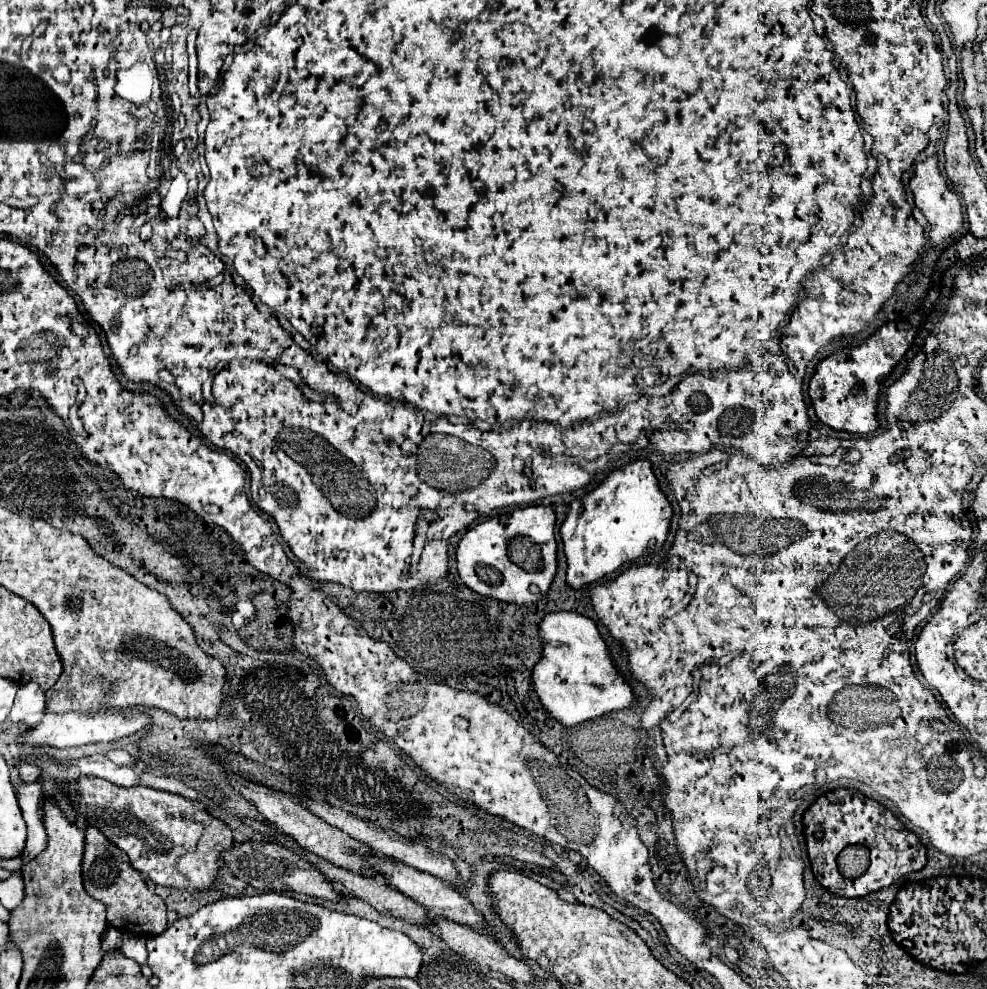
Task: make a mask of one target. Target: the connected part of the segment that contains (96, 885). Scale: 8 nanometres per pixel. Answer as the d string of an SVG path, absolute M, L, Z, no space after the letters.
M96 828L86 830L82 880L84 880L84 890L106 906L108 924L112 924L114 928L122 930L126 926L136 926L138 932L146 934L146 936L164 932L164 928L166 928L164 900L160 900L160 896L156 896L154 892L148 890L142 876L130 866L128 856L124 852L116 850L114 844L108 844L108 840L104 840L104 834Z

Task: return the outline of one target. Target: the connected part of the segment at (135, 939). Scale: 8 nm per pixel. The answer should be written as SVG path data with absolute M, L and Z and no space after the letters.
M122 936L122 946L120 952L130 958L136 960L140 966L146 964L146 936Z

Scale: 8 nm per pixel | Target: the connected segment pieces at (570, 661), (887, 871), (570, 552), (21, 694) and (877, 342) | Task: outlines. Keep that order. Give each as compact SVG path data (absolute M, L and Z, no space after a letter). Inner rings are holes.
M566 610L550 612L538 624L538 638L542 642L542 656L536 662L536 666L532 668L532 686L534 686L534 692L536 692L544 712L548 714L548 718L552 718L554 722L558 722L564 728L572 728L580 722L594 720L602 714L626 708L634 702L632 688L624 682L622 674L614 668L612 658L606 652L606 644L600 638L598 628L590 618L576 614L576 612L566 612Z
M838 788L820 796L804 814L802 824L812 872L818 884L836 896L864 898L872 892L892 886L902 876L918 872L926 866L926 848L922 846L918 836L914 832L908 832L902 822L882 804L864 798L856 790ZM852 844L866 846L870 850L870 868L862 878L856 878L852 884L848 884L848 880L838 872L836 858L846 846Z
M646 458L610 472L592 492L568 504L568 514L560 528L568 558L568 584L572 588L584 588L608 572L618 570L624 562L660 550L668 536L670 518L672 506L658 488Z
M22 684L18 686L16 698L14 698L14 706L10 712L10 720L22 720L24 716L30 714L42 714L46 706L46 698L44 692L38 684Z
M886 322L870 338L866 338L862 346L856 346L852 350L842 348L826 356L816 366L816 372L810 378L810 388L808 388L812 406L820 422L828 424L834 430L846 430L858 434L874 432L874 428L878 428L874 416L876 416L876 400L880 390L880 384L876 382L880 376L892 372L892 368L910 348L914 336L916 332L912 328L900 330L896 322Z

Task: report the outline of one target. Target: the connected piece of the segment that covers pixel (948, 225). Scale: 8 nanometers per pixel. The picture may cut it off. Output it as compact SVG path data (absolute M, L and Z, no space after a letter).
M934 156L922 160L922 162L916 162L914 166L914 176L908 184L908 188L912 190L914 194L914 204L916 208L926 216L926 220L930 222L930 240L938 246L942 242L946 242L950 236L954 236L956 232L962 230L964 222L962 222L962 206L960 206L960 200L958 196L948 188L948 182L946 182L946 176L940 172L938 168L938 160Z

